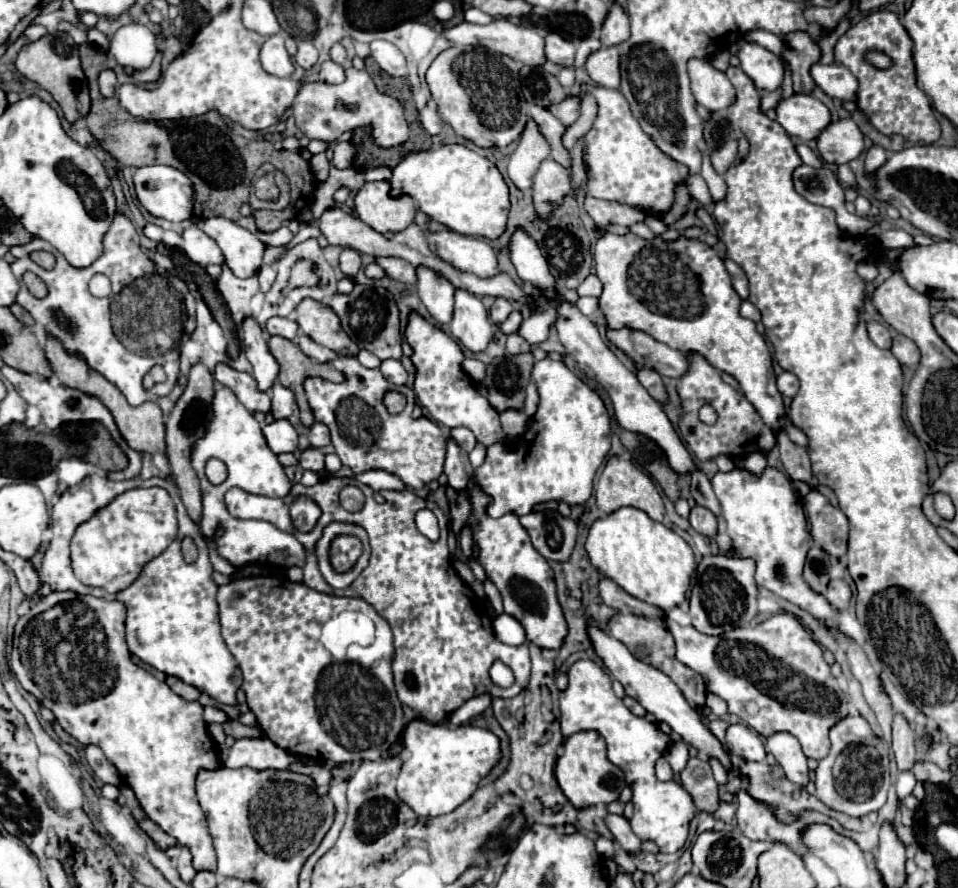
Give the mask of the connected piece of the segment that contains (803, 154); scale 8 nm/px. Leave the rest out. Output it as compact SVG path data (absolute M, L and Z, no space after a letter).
M796 144L796 150L804 164L817 169L822 166L820 158L808 146L804 144Z

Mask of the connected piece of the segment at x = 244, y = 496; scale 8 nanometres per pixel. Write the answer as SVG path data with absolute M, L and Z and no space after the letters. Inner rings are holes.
M327 476L327 478L321 478L315 486L303 486L303 484L295 484L291 488L291 492L283 498L267 498L267 496L255 496L255 494L249 494L245 490L239 490L239 488L231 488L227 494L225 494L225 504L227 504L227 510L231 516L235 518L253 518L253 520L265 520L265 522L271 522L273 526L277 526L279 530L283 532L289 532L293 534L303 546L305 546L305 552L307 552L307 558L305 558L305 566L303 566L303 582L309 586L309 588L315 588L319 592L325 592L325 594L335 594L335 596L351 596L351 598L361 598L365 602L369 602L391 626L393 630L393 646L395 646L395 656L393 656L393 676L395 676L395 690L397 690L397 696L401 700L401 704L417 710L425 720L429 722L443 722L449 718L451 712L455 712L459 706L463 706L467 700L471 700L473 696L481 696L481 694L491 694L493 698L513 698L515 694L519 694L525 686L527 686L527 678L529 678L529 670L531 670L531 664L529 664L529 648L527 644L523 646L509 646L509 644L503 644L501 640L497 640L497 636L493 634L493 626L491 626L491 618L489 618L489 612L485 606L479 606L479 600L475 596L475 592L469 588L469 586L463 586L461 578L455 576L455 570L449 570L449 548L447 548L447 522L449 518L437 508L437 504L431 504L429 500L423 500L419 498L417 494L413 492L407 492L407 490L379 490L375 492L373 488L357 482L355 478L333 478L333 476ZM347 484L353 484L353 486L359 486L363 490L363 494L367 496L365 500L365 506L361 512L347 512L339 506L339 492L341 488L345 488ZM297 496L307 496L311 498L313 502L319 504L321 508L321 518L315 526L315 530L303 534L303 532L297 532L291 524L291 518L289 518L289 504L297 498ZM421 508L429 508L433 510L433 514L439 520L439 528L441 528L441 538L437 542L431 542L429 538L425 538L423 534L417 532L415 528L415 512L421 510ZM331 522L349 522L349 524L359 524L367 530L369 534L369 544L371 544L371 558L369 558L369 566L357 576L357 580L345 588L345 590L335 590L331 588L321 572L319 572L319 566L317 566L317 556L315 556L315 544L317 540L321 538L323 530L327 524ZM495 660L501 660L505 662L513 674L515 674L515 682L513 686L509 688L501 688L501 686L495 686L491 676L489 676L489 668L493 666Z

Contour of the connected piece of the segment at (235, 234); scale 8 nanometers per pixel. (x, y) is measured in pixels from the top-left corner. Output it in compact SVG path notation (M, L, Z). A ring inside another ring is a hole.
M207 218L197 226L219 244L225 264L233 270L235 276L249 278L261 268L265 246L249 230L227 218Z

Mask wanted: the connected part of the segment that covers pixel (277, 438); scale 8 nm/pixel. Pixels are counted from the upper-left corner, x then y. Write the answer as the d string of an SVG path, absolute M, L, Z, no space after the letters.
M275 420L263 428L265 440L275 454L297 450L297 432L289 420Z

